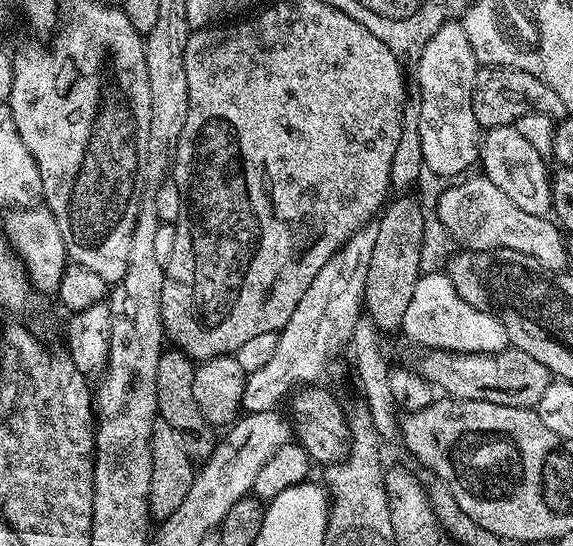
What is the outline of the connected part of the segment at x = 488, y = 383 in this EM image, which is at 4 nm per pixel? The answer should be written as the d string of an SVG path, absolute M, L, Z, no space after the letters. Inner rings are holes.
M507 346L501 352L448 352L442 348L430 348L424 355L415 364L416 371L434 389L441 391L442 388L445 391L442 393L454 400L478 400L495 402L499 406L533 408L551 383L551 374L543 362L512 346Z

